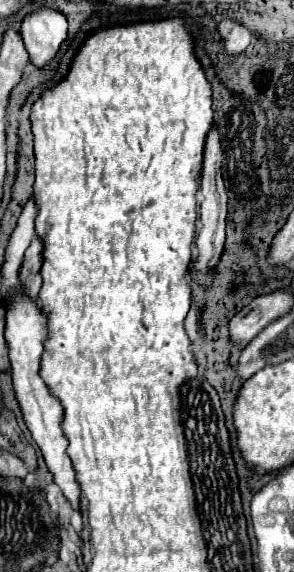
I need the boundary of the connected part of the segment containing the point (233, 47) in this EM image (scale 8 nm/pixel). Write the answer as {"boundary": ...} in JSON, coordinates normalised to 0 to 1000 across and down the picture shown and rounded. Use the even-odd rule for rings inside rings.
{"boundary":[[[755,37],[741,47],[735,47],[748,68],[762,72],[762,86],[782,100],[796,96],[816,96],[823,86],[837,86],[857,72],[857,61],[837,47],[823,47],[816,40],[796,40],[796,37]]]}

